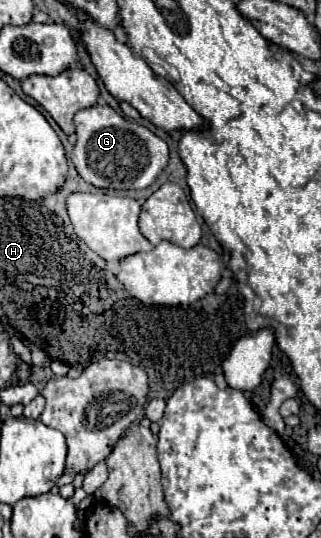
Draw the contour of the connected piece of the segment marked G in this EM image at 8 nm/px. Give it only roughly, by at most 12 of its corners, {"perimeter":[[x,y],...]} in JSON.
{"perimeter":[[107,104],[75,114],[73,164],[103,190],[147,188],[167,144]]}

